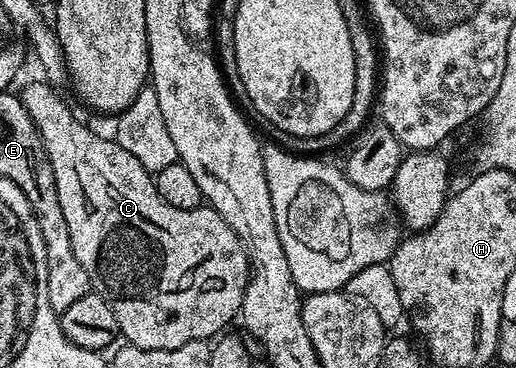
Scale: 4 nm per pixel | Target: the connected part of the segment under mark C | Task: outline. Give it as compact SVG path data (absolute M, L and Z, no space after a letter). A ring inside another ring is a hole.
M42 79L27 84L21 91L21 99L25 110L29 110L29 116L33 118L33 124L37 126L41 142L45 146L45 154L49 154L49 162L53 166L53 178L57 182L57 198L61 198L61 211L65 214L65 226L69 226L69 238L73 241L73 254L77 254L77 262L85 266L85 274L89 274L89 282L92 289L113 310L113 318L117 318L122 339L129 344L136 344L145 350L173 350L177 346L185 346L185 342L194 340L210 341L218 337L224 331L223 328L231 319L240 315L247 281L249 279L249 261L247 251L243 244L233 234L233 230L221 217L214 212L210 206L200 206L193 210L181 210L177 206L169 206L165 198L155 189L155 178L148 172L132 154L123 149L114 138L106 140L98 136L91 128L86 128L77 117L71 113L71 108L58 96L56 89Z

